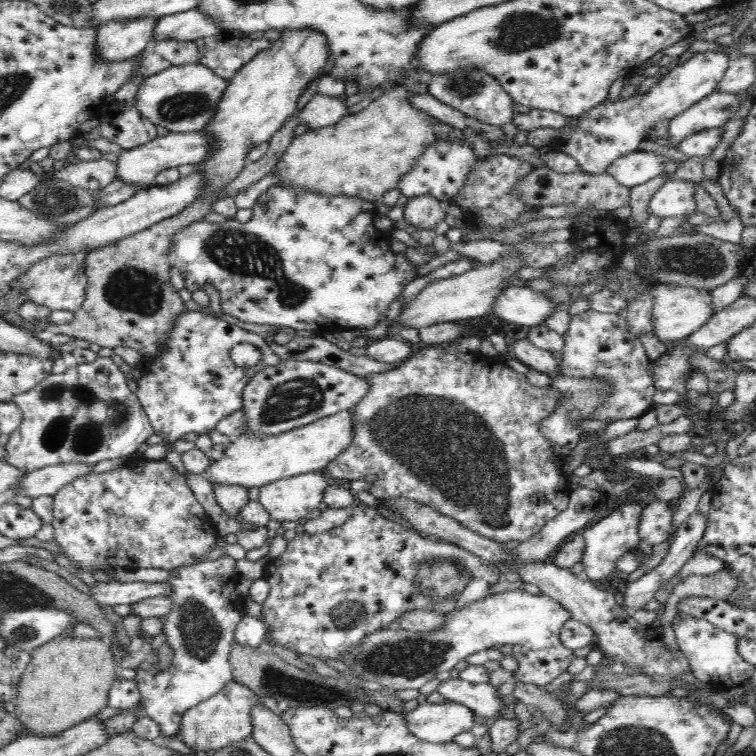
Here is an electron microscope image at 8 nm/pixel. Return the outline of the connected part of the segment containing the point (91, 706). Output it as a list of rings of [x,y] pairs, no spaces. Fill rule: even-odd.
[[[60,636],[30,651],[32,660],[14,700],[15,713],[23,726],[34,735],[56,736],[106,708],[119,671],[111,648],[111,642],[105,639]]]

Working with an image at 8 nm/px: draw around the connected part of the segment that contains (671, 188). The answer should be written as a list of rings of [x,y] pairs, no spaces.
[[[670,179],[652,196],[649,205],[650,215],[653,214],[661,220],[690,215],[692,220],[709,222],[710,220],[698,211],[694,194],[694,185]]]

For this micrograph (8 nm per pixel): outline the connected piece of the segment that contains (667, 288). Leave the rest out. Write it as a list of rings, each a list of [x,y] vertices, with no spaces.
[[[644,279],[644,285],[648,286],[654,300],[652,332],[663,343],[690,336],[690,334],[702,328],[702,325],[706,324],[714,314],[712,310],[712,292],[710,291],[674,283],[653,283],[648,279]]]

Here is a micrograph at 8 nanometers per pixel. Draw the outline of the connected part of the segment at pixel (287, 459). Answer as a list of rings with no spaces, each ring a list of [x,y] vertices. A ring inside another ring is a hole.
[[[352,409],[337,412],[332,416],[315,420],[301,428],[294,428],[275,436],[254,435],[246,432],[226,446],[218,458],[214,458],[206,473],[212,484],[262,487],[276,482],[316,471],[326,471],[328,464],[340,456],[350,445],[355,429],[352,424]]]

